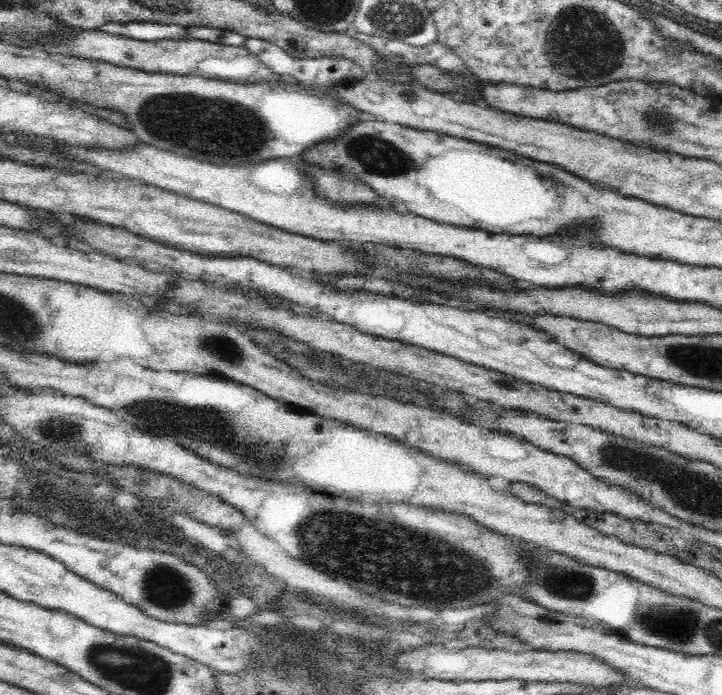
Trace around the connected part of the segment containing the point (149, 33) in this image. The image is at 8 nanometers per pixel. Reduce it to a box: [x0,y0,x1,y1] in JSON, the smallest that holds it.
[100,22,186,41]

